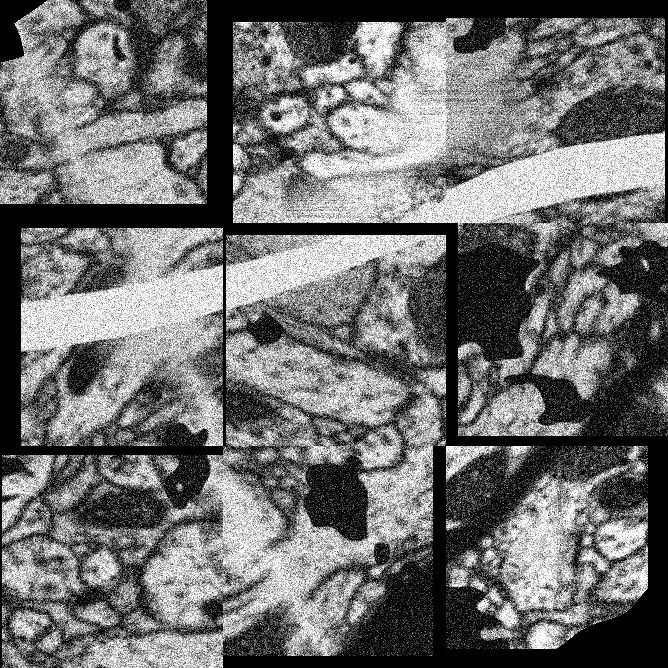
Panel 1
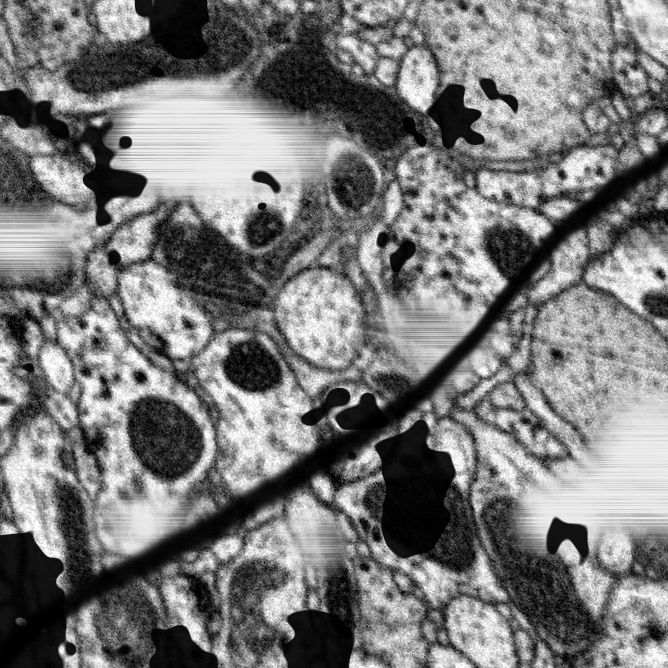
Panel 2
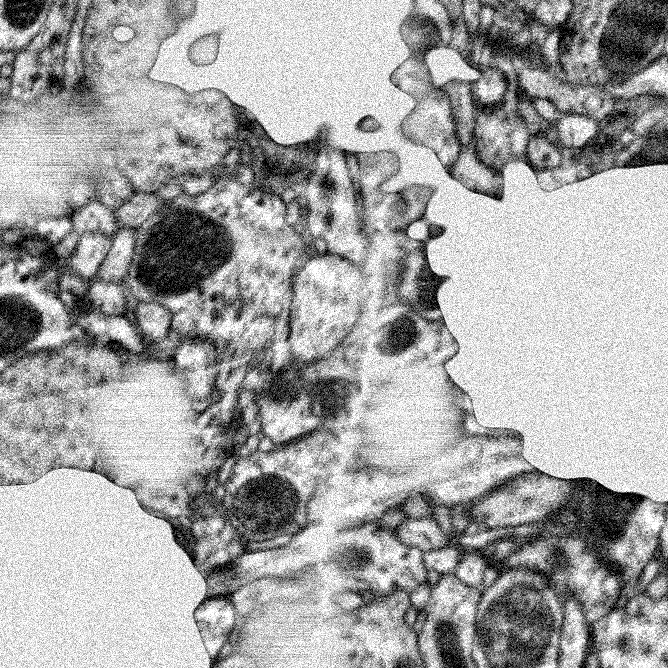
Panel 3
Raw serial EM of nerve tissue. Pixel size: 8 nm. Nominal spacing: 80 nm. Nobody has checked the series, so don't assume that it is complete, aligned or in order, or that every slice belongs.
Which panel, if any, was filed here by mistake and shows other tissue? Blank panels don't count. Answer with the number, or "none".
1

